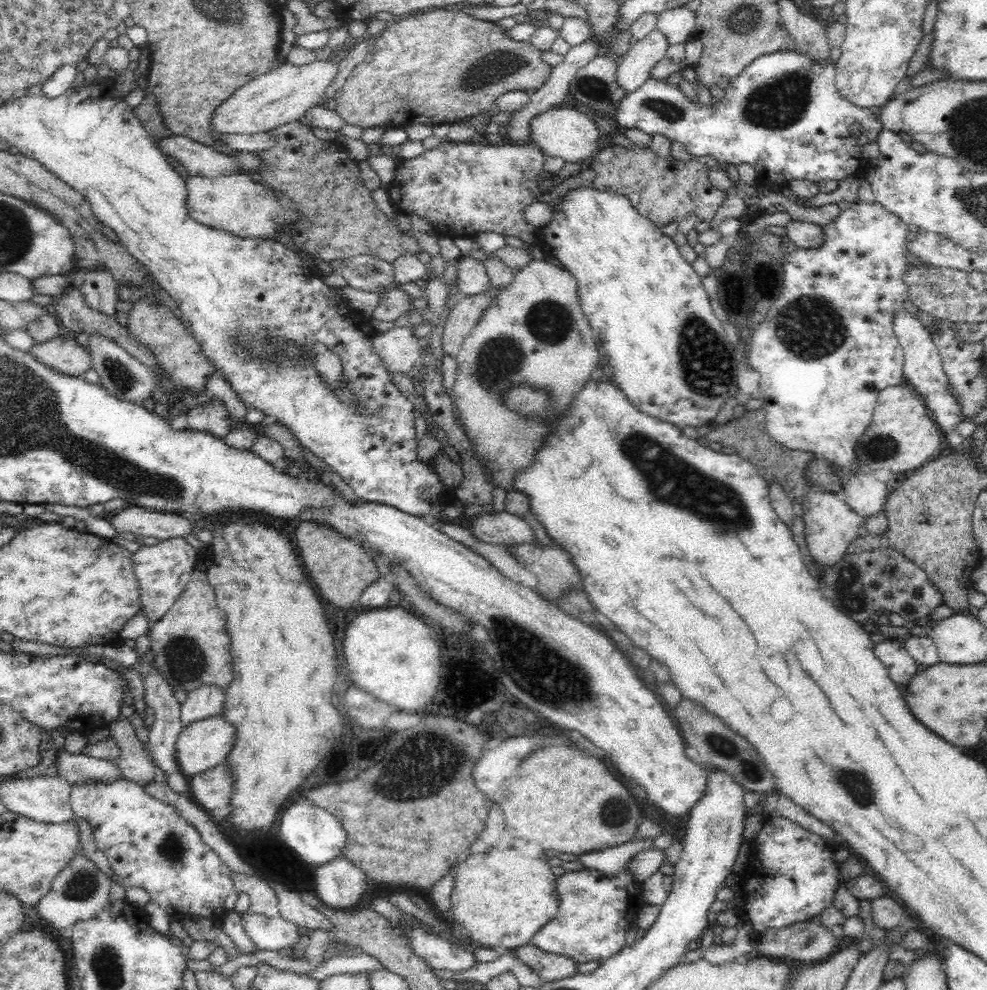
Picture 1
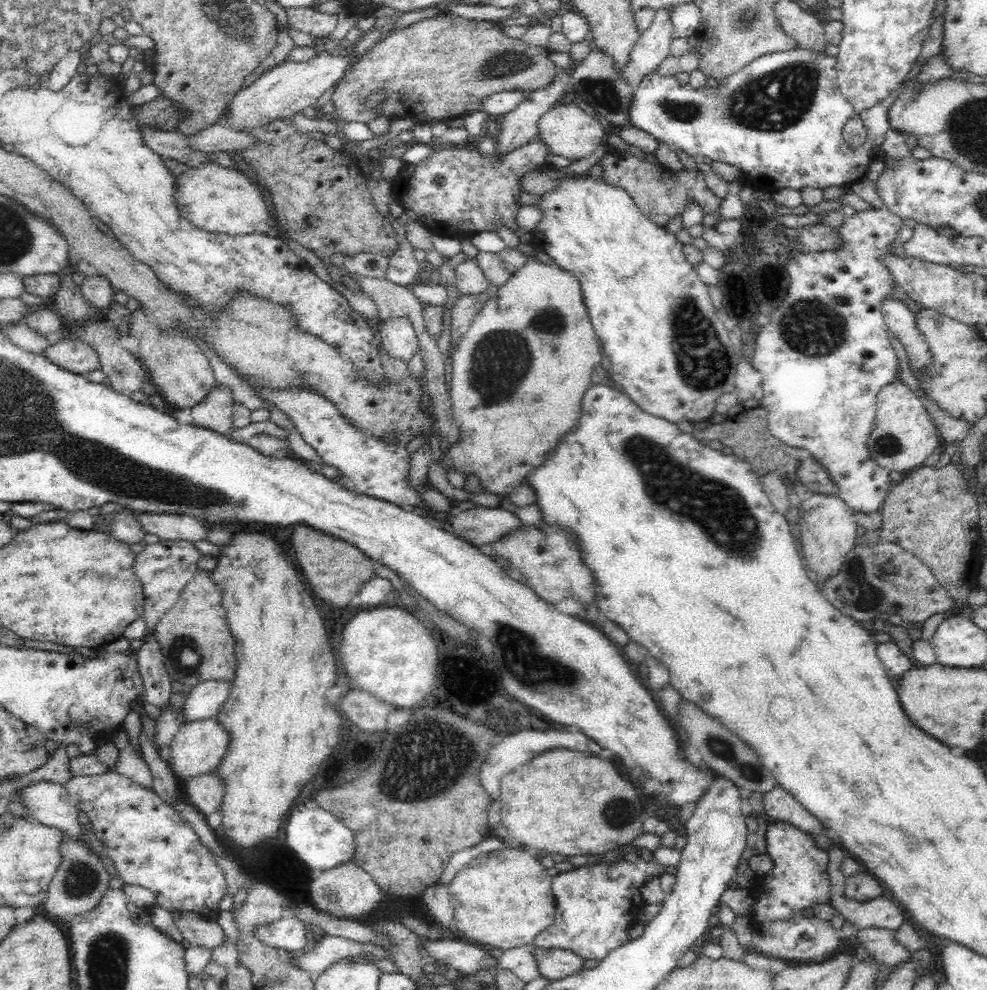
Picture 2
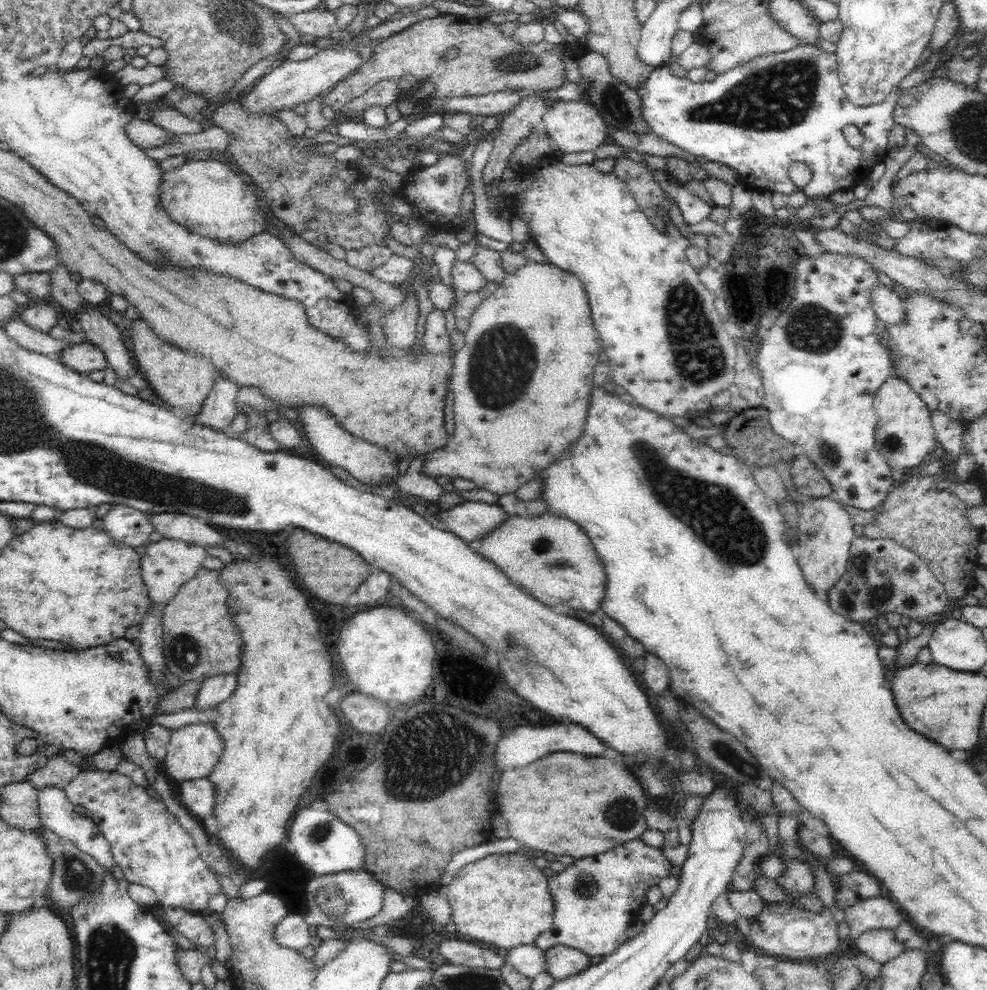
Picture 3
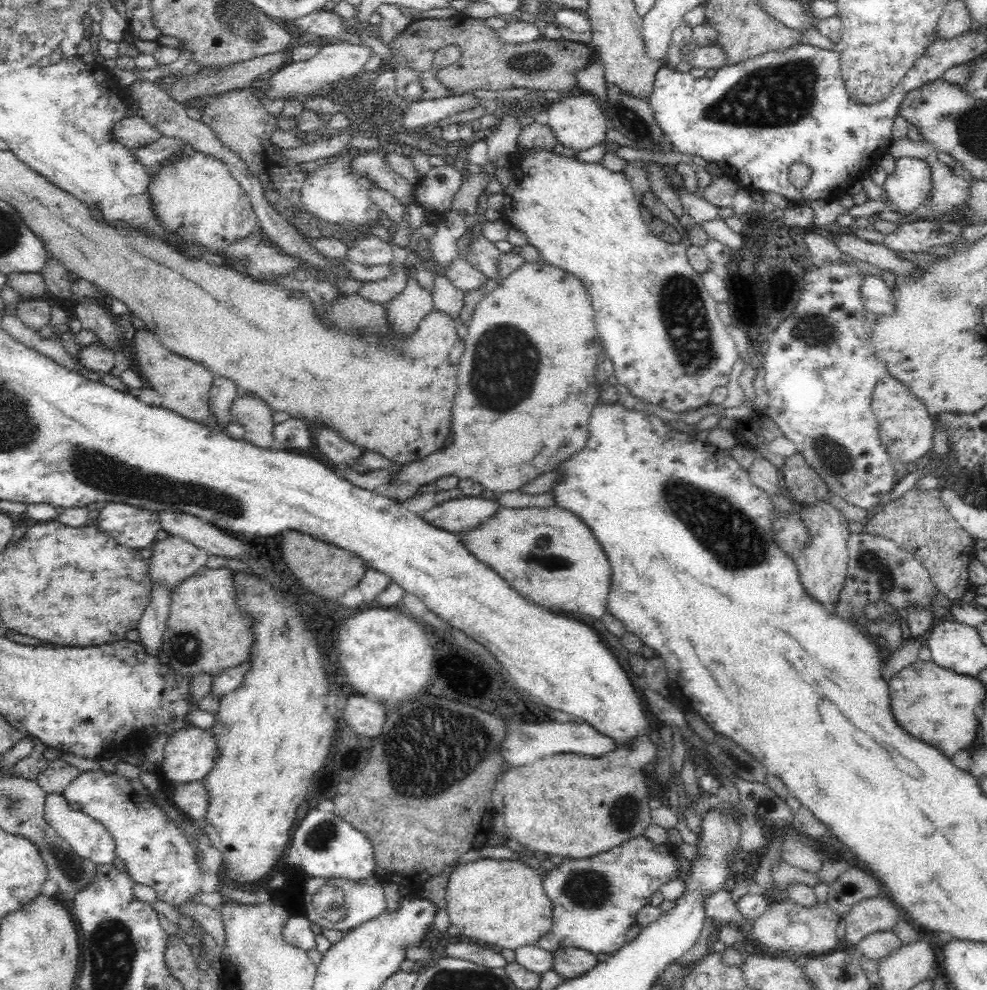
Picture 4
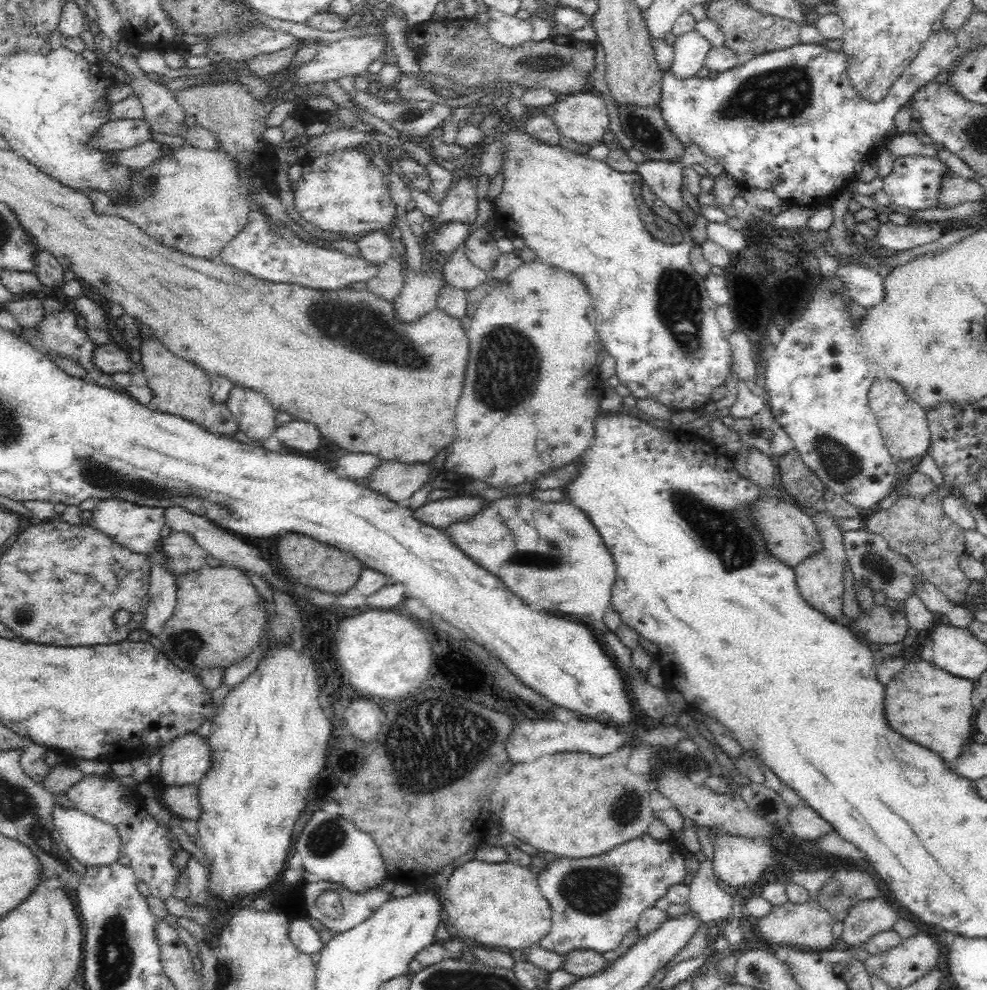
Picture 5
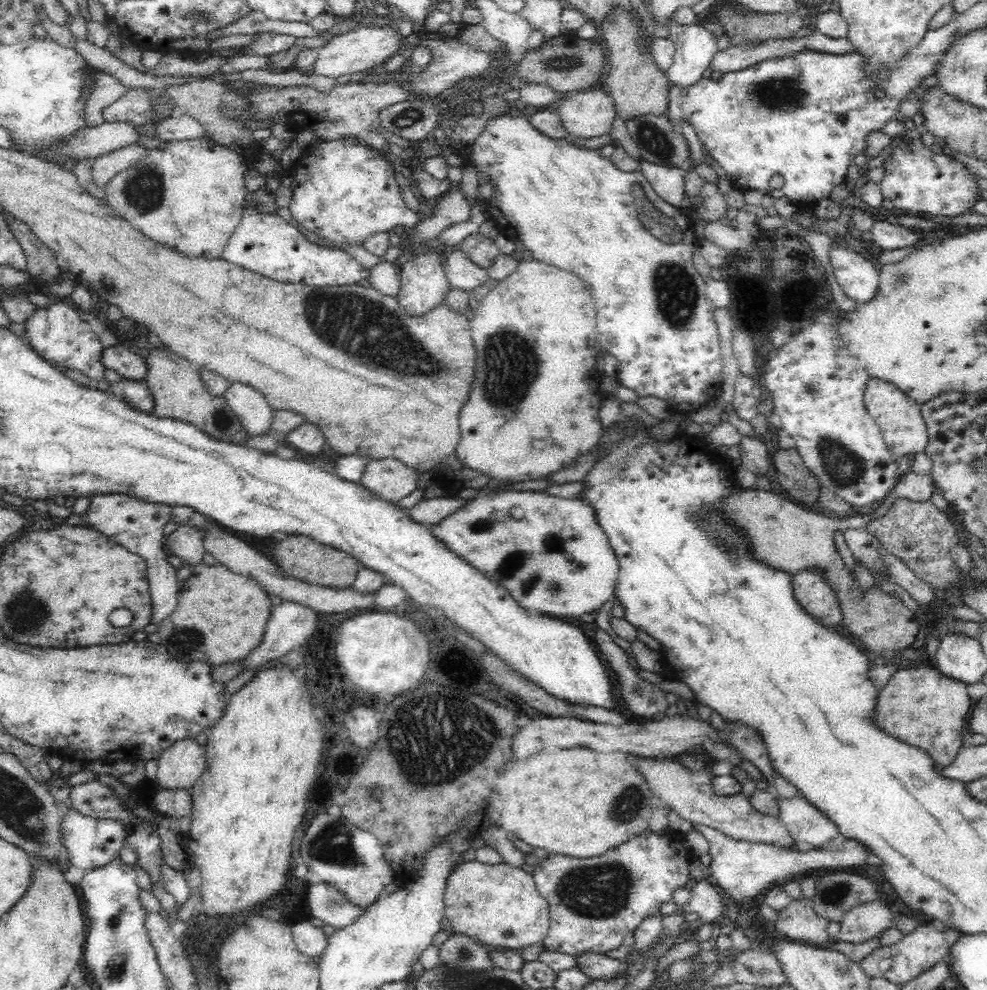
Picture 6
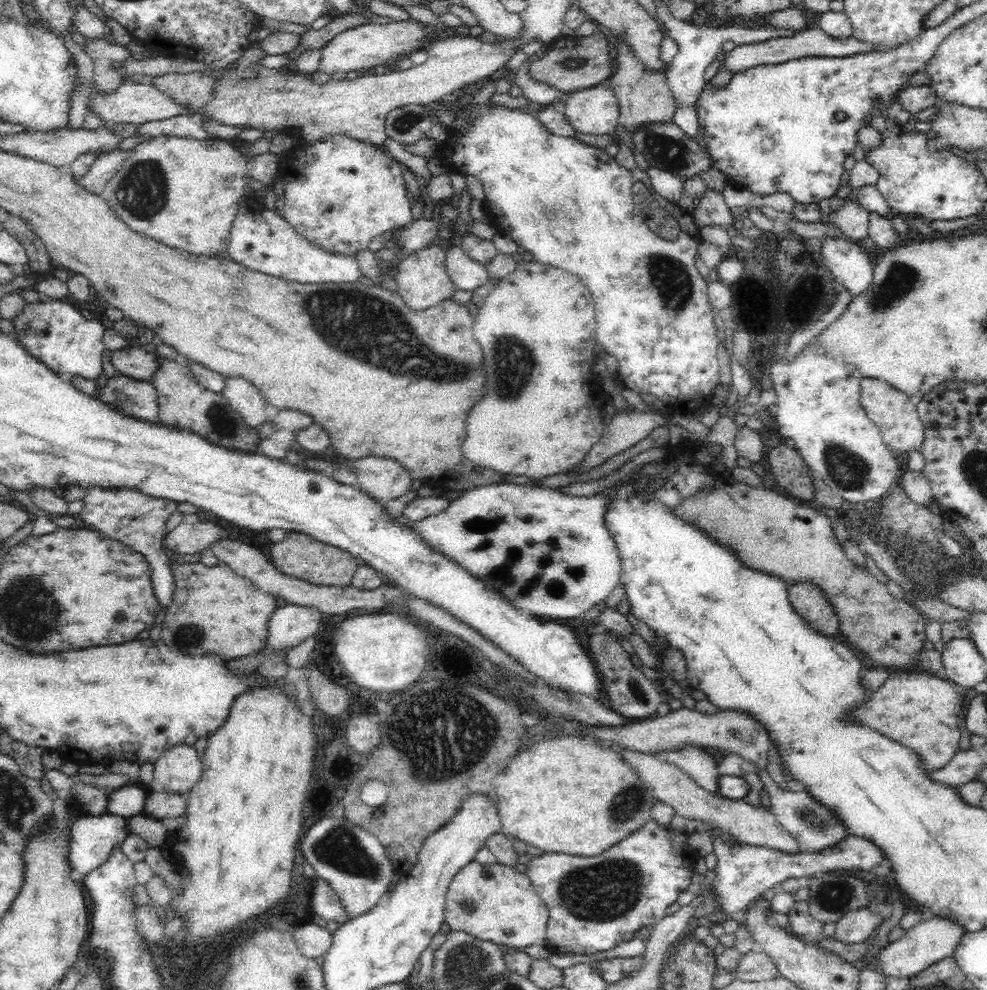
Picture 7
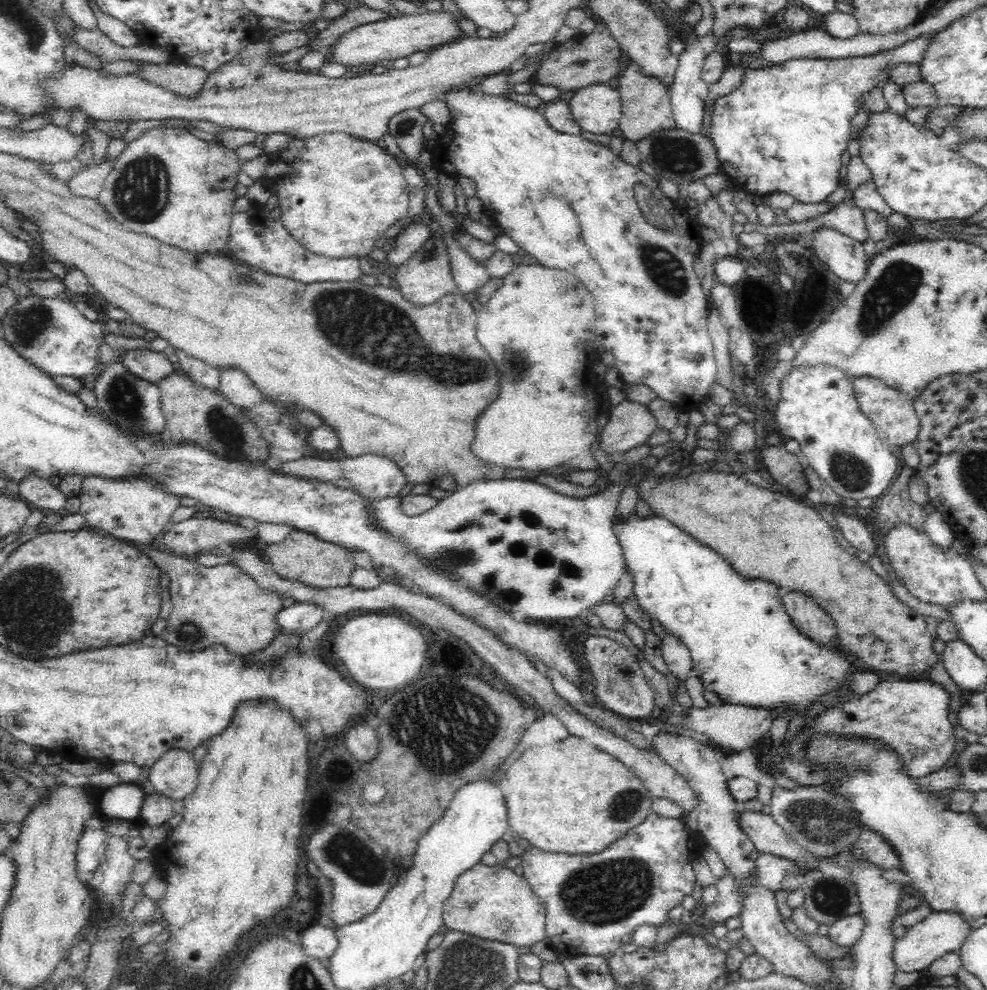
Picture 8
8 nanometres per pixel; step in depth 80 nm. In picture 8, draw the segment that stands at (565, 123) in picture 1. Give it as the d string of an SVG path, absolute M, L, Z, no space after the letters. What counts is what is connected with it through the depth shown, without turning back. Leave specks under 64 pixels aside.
M612 83L579 88L567 103L580 130L592 134L617 133L622 105Z

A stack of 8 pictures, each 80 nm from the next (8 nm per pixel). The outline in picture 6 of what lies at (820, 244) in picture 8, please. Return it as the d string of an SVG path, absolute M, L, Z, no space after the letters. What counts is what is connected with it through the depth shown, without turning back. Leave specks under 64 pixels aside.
M831 248L833 273L838 284L858 306L870 302L879 285L879 266L852 249Z

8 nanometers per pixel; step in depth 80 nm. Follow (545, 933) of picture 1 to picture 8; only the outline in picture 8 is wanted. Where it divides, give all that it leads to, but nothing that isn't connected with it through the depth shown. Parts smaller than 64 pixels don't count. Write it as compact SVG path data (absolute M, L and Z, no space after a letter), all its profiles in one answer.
M651 812L642 824L630 830L624 838L610 844L600 854L556 854L526 847L522 857L523 877L529 882L532 891L546 907L545 932L547 942L555 952L567 955L581 954L600 956L615 955L622 946L622 938L633 934L639 926L650 925L656 928L666 922L667 915L683 899L692 894L696 876L692 861L699 857L701 847L694 833L684 828L678 819L662 819Z

